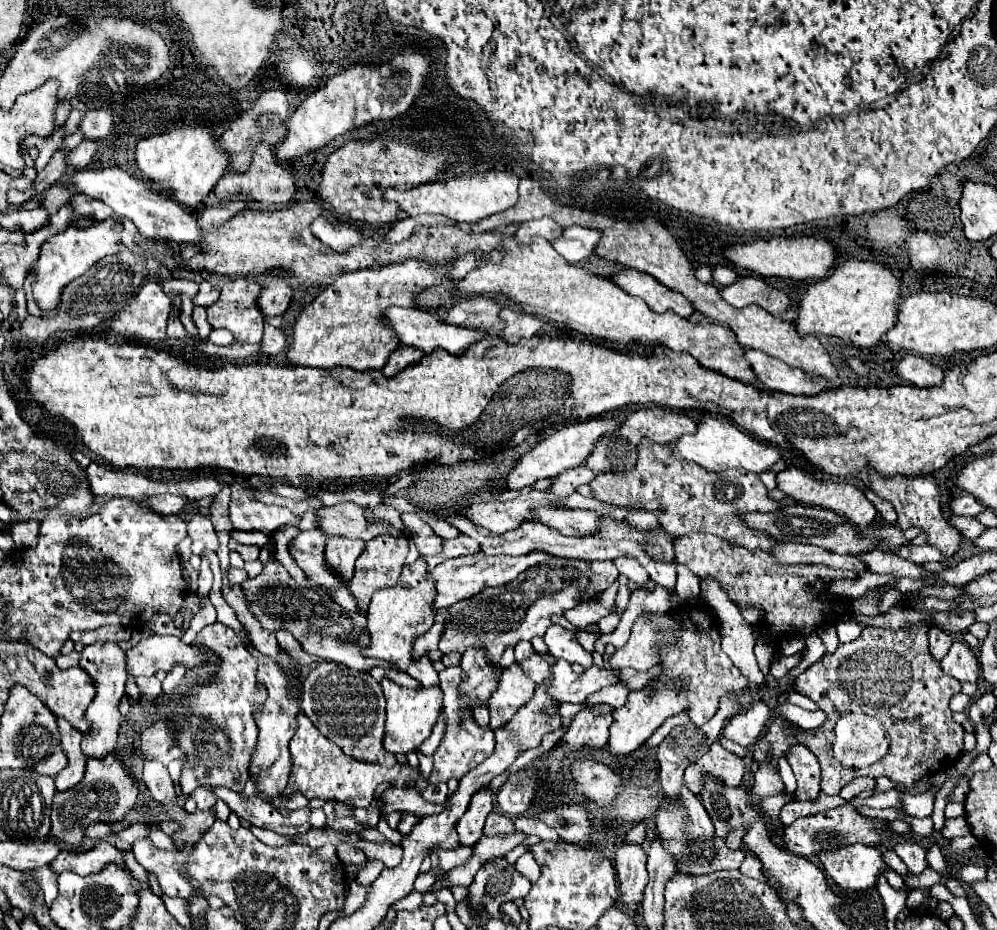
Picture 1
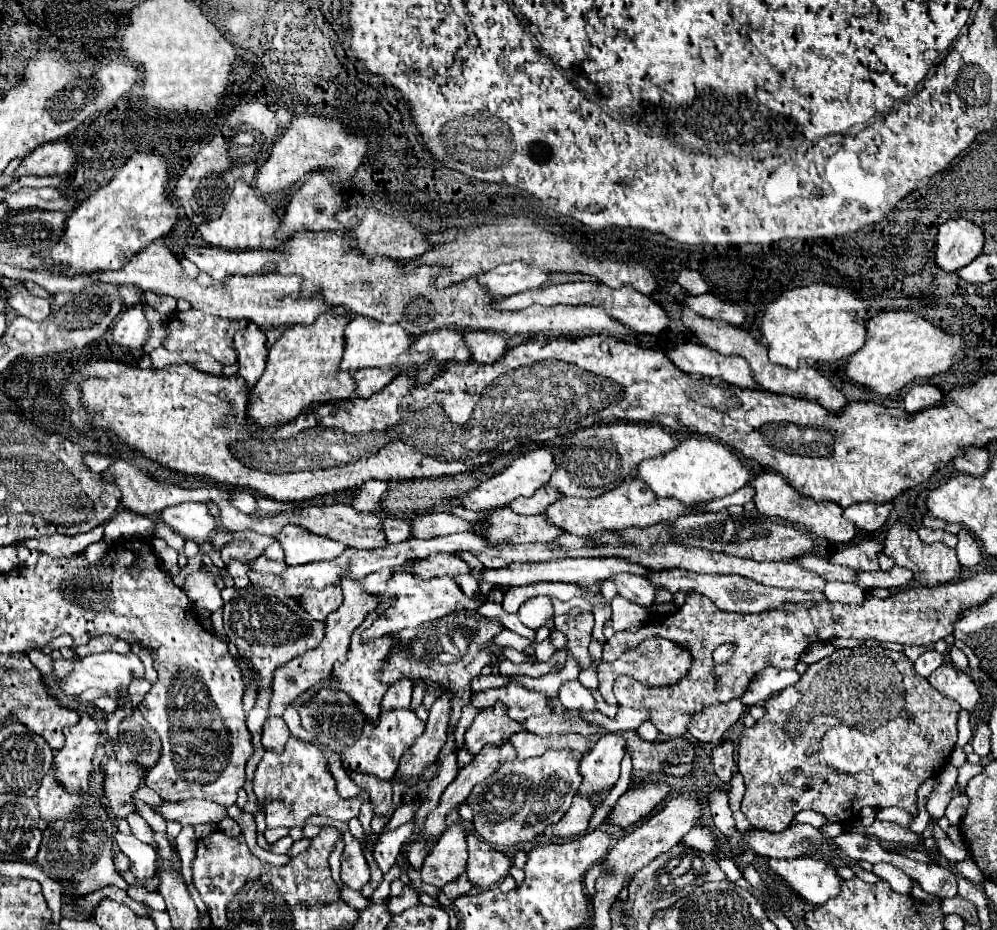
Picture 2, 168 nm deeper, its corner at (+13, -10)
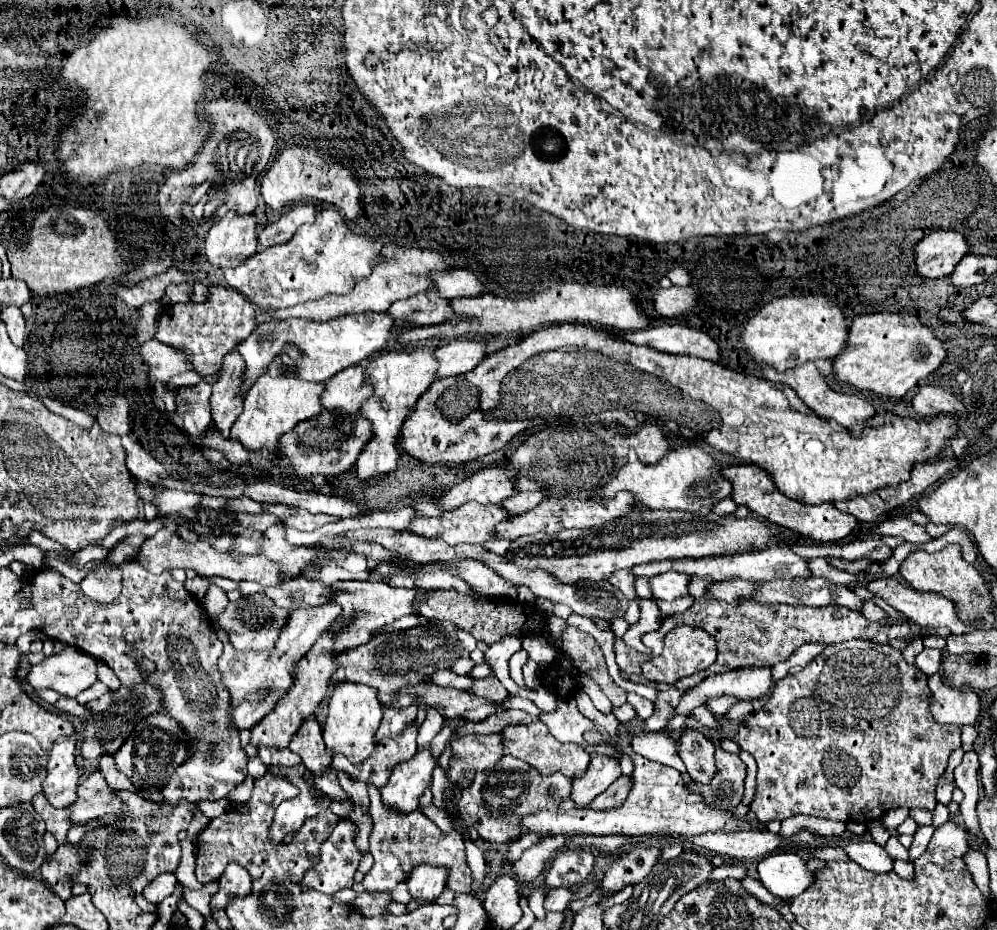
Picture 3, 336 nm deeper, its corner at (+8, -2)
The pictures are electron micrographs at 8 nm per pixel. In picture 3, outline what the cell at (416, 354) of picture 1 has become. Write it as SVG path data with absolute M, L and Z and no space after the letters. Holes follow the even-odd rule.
M354 366L346 368L334 378L330 378L324 386L324 392L320 396L320 404L328 412L338 412L342 416L352 416L358 412L358 402L366 398L370 392L370 386L364 384L364 368Z

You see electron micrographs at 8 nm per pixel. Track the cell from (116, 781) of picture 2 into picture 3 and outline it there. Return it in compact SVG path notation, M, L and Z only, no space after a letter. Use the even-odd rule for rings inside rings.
M94 772L82 778L78 784L78 798L68 806L70 824L84 826L100 816L112 816L120 810L120 806L122 804L118 798L114 798L114 792L106 786L100 772Z

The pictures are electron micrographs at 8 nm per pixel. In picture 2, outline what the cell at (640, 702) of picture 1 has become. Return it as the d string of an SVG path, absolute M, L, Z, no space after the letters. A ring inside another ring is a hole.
M605 734L599 738L591 752L581 760L583 786L581 794L595 794L597 790L609 788L617 782L621 760L625 756L625 736L623 734Z

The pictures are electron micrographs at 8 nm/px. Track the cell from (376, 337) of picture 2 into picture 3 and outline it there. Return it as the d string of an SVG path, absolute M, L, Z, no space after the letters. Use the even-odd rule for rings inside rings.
M362 312L362 314L340 316L326 322L308 320L308 318L288 318L288 320L268 320L264 324L258 324L256 330L236 346L236 352L246 362L246 372L242 374L242 394L246 394L248 388L254 384L254 380L266 372L268 364L276 356L282 360L282 366L292 370L298 378L306 382L326 382L336 372L348 366L356 366L358 362L380 352L388 342L392 322L394 320L388 314ZM288 344L294 346L302 354L302 358L292 360L286 354Z

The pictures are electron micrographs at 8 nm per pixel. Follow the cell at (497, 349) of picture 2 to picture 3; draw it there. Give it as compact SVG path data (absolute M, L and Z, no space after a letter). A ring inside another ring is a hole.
M450 340L446 346L436 350L438 370L434 380L458 376L466 370L472 370L484 358L484 344L478 340Z

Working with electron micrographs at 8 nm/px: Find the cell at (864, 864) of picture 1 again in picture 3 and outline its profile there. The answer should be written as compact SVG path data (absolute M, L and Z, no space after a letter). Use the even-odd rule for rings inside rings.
M792 852L766 856L758 864L756 872L762 886L784 900L802 894L802 890L806 890L806 886L810 886L810 882L814 880L814 874L806 870L804 860Z

